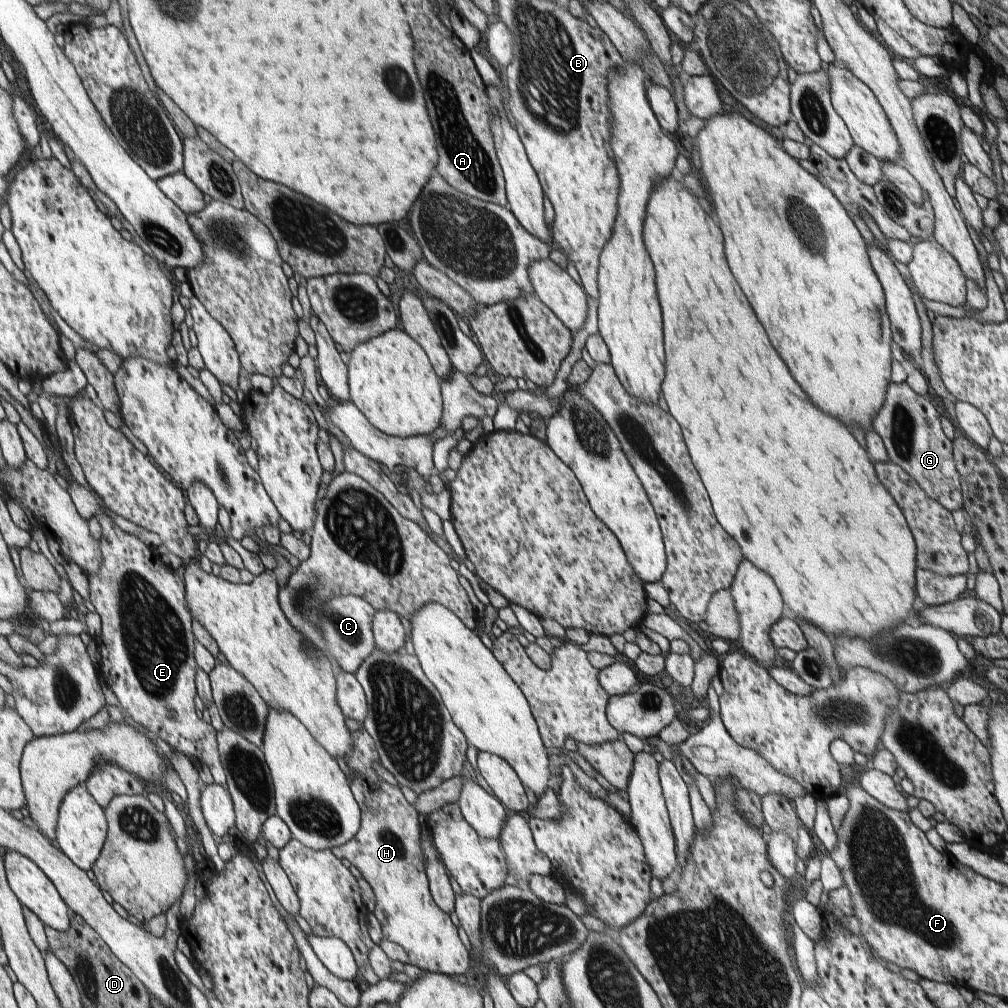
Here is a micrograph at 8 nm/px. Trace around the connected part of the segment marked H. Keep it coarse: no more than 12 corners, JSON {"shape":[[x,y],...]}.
{"shape":[[360,726],[359,832],[331,852],[376,897],[384,938],[430,973],[471,976],[455,917],[429,889],[420,814],[376,774]]}

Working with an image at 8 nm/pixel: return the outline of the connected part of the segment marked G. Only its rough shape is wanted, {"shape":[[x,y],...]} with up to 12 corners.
{"shape":[[891,382],[872,424],[928,498],[962,508],[953,441],[929,396]]}

